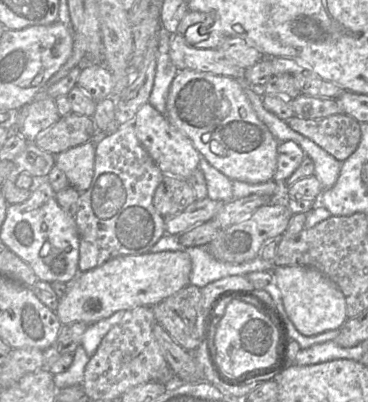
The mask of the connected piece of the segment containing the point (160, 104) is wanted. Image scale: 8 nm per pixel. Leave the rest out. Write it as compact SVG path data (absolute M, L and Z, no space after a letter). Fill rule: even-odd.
M163 30L159 31L156 74L148 101L158 112L164 115L171 84L179 72L170 59L169 39L169 33L163 32Z

